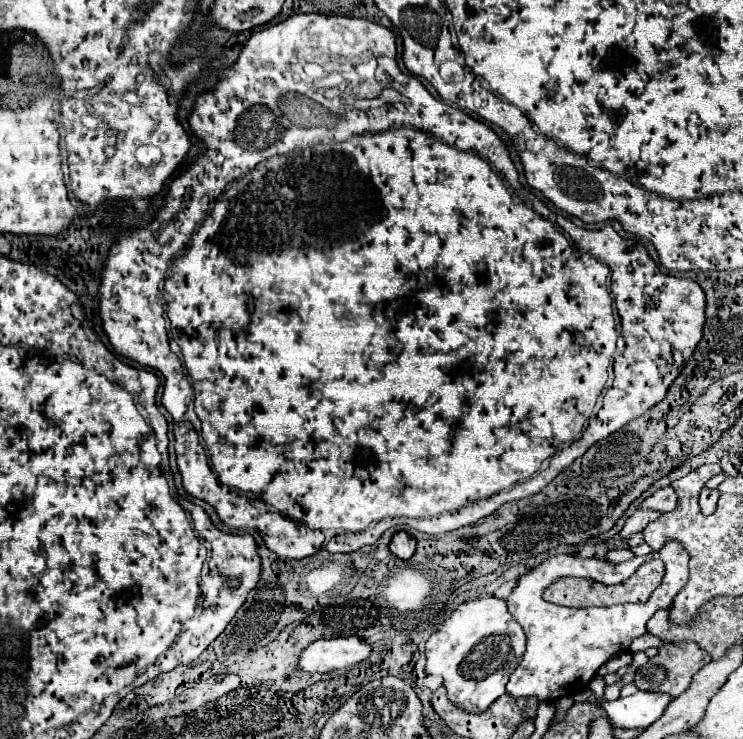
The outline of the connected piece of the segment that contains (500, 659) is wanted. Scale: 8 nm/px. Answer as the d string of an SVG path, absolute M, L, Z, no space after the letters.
M494 596L460 604L426 642L426 674L442 676L442 686L452 704L464 712L484 712L506 692L508 676L522 660L526 636L510 616L506 602Z

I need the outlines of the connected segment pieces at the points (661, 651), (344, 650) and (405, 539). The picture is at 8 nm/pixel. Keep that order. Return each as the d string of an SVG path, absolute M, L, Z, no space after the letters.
M684 640L684 642L668 642L664 646L658 648L658 654L648 658L648 662L636 670L634 674L634 684L640 690L648 690L648 692L666 692L670 696L680 696L692 682L692 676L704 666L708 664L712 658L692 640Z
M320 638L308 644L296 668L302 672L334 672L342 668L352 668L358 662L364 662L370 656L370 646L364 644L360 638Z
M396 532L396 534L392 536L392 540L390 540L390 550L392 550L392 554L396 554L398 558L408 560L408 558L412 558L412 554L416 552L416 540L414 540L410 534L406 534L406 532Z

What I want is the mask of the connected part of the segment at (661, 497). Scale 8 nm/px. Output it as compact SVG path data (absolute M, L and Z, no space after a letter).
M664 486L658 492L654 492L652 496L648 496L642 502L642 508L646 510L658 510L658 512L668 512L676 508L676 494L672 486Z

